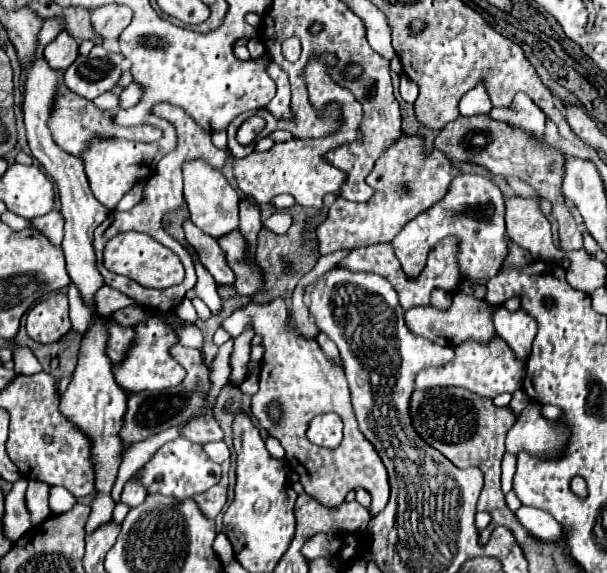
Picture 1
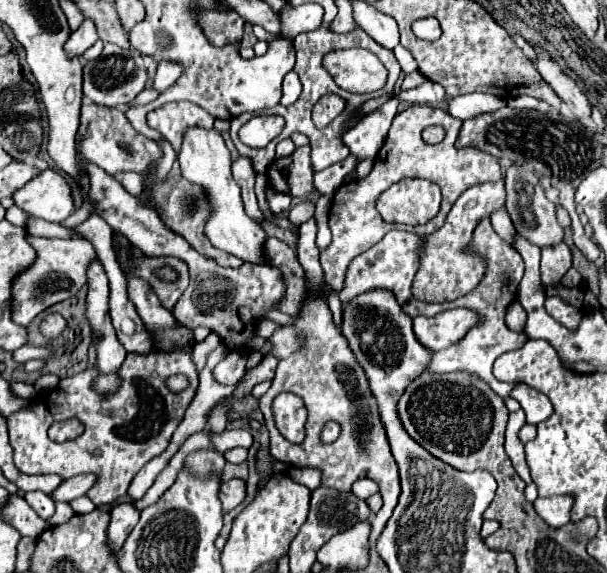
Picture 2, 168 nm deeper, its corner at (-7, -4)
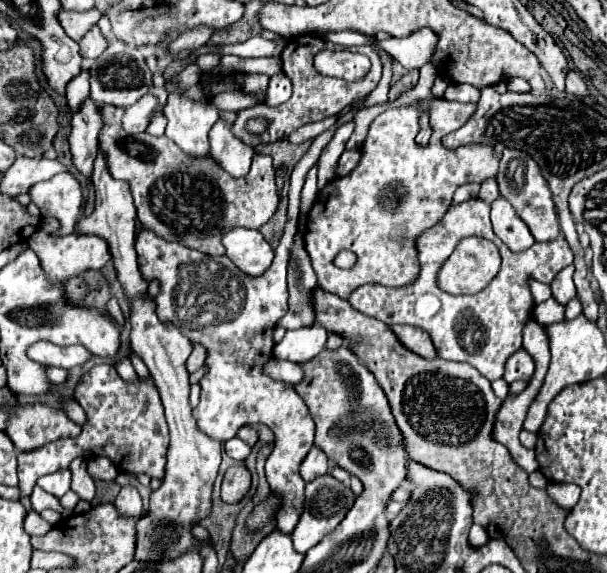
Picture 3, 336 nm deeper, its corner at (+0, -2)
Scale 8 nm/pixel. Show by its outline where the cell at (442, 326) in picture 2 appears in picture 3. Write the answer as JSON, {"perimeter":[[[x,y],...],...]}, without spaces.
{"perimeter":[[[394,326],[394,334],[398,336],[400,344],[404,344],[404,348],[408,348],[410,352],[414,352],[414,354],[426,358],[426,360],[436,358],[434,344],[432,344],[430,336],[422,328],[416,328],[416,326]]]}

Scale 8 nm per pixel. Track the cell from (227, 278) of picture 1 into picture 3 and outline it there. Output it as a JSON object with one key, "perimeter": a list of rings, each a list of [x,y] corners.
{"perimeter":[[[118,106],[102,108],[104,128],[98,140],[106,154],[110,174],[128,182],[138,220],[146,230],[204,254],[222,256],[224,248],[220,240],[224,232],[232,228],[258,230],[274,216],[280,198],[270,156],[254,154],[250,172],[242,178],[234,178],[226,174],[212,156],[186,156],[182,148],[166,136],[152,136],[148,132],[126,134],[122,128],[122,114],[124,108]]]}

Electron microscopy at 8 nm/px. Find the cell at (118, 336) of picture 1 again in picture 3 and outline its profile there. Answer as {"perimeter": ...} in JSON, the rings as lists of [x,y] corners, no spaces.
{"perimeter":[[[110,364],[94,366],[78,384],[76,400],[86,410],[88,422],[78,438],[64,438],[46,444],[32,452],[20,452],[18,456],[18,490],[20,498],[30,496],[40,476],[52,474],[60,468],[68,468],[76,456],[108,456],[114,466],[130,474],[150,474],[158,480],[164,476],[166,450],[168,450],[168,428],[164,408],[158,390],[152,380],[138,380],[134,384],[124,382],[116,368]]]}

